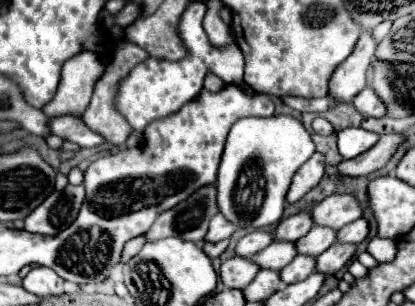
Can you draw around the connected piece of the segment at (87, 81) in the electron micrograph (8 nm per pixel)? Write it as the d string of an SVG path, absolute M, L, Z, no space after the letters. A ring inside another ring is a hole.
M82 52L68 60L68 64L64 64L62 68L58 92L54 100L44 106L44 114L48 117L66 114L81 117L90 104L94 84L102 76L102 72L104 64L92 52Z

